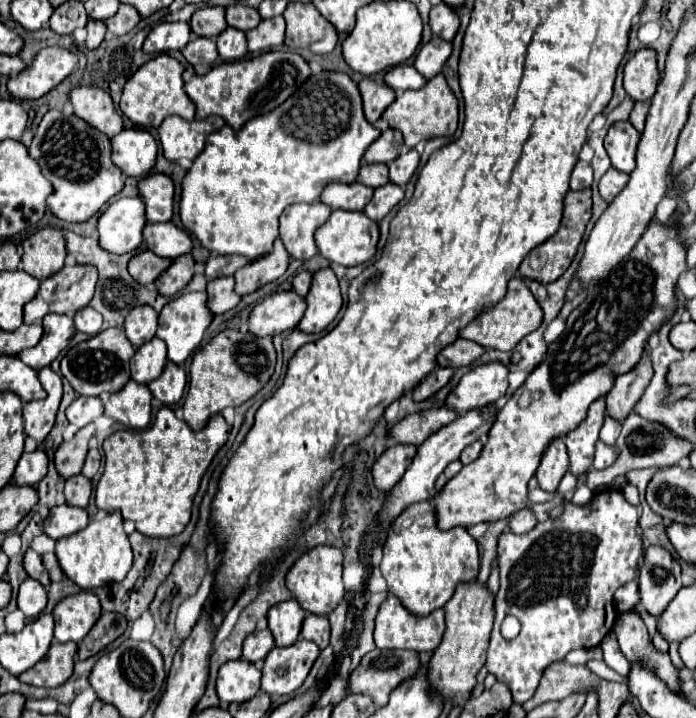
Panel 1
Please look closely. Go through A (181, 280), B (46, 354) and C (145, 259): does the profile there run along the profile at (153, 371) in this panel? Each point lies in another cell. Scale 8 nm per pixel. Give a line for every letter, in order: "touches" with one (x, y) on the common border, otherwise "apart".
A: apart
B: apart
C: apart

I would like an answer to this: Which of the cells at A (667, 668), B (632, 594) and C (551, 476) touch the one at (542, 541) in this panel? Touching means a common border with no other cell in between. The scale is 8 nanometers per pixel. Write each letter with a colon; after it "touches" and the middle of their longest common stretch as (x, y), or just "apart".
A: touches (615, 622)
B: touches (616, 590)
C: apart

